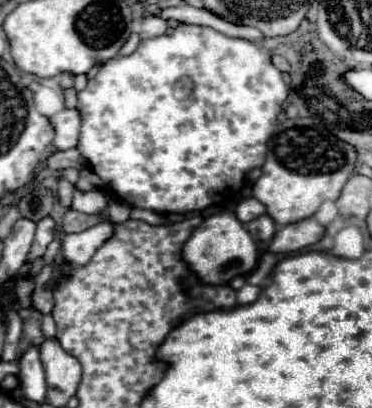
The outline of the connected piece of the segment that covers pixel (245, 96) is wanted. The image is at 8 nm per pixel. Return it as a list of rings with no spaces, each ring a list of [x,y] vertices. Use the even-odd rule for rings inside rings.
[[[181,23],[173,29],[171,35],[161,35],[157,39],[141,41],[139,47],[135,49],[135,53],[131,53],[129,57],[109,59],[101,67],[101,71],[93,79],[89,79],[87,87],[77,95],[79,97],[77,109],[81,111],[81,119],[83,119],[77,149],[89,161],[89,167],[103,179],[103,183],[113,193],[113,197],[117,197],[119,201],[123,201],[131,207],[151,209],[151,211],[157,211],[157,213],[203,211],[205,207],[209,207],[213,203],[229,201],[243,187],[247,171],[263,165],[269,137],[273,135],[273,131],[277,127],[277,115],[279,115],[287,95],[289,95],[289,89],[283,83],[281,71],[277,67],[273,67],[269,55],[263,53],[259,47],[255,47],[251,41],[225,37],[223,33],[217,33],[211,27]]]

